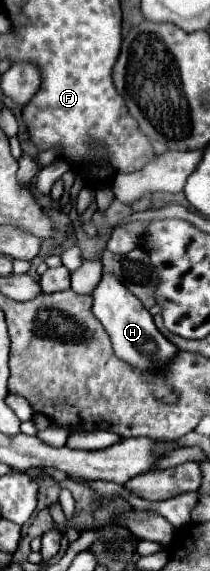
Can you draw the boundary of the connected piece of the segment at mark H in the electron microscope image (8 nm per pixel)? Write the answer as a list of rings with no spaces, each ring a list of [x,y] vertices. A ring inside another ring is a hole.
[[[103,273],[97,287],[91,291],[91,297],[93,315],[101,321],[101,325],[109,333],[113,349],[119,359],[123,359],[125,363],[139,371],[161,369],[173,359],[177,347],[159,333],[159,329],[153,323],[153,315],[143,307],[143,303],[139,303],[139,299],[135,299],[135,295],[131,295],[131,291],[127,291],[127,287],[123,287],[123,283],[119,283],[119,279],[115,279],[115,275]]]

